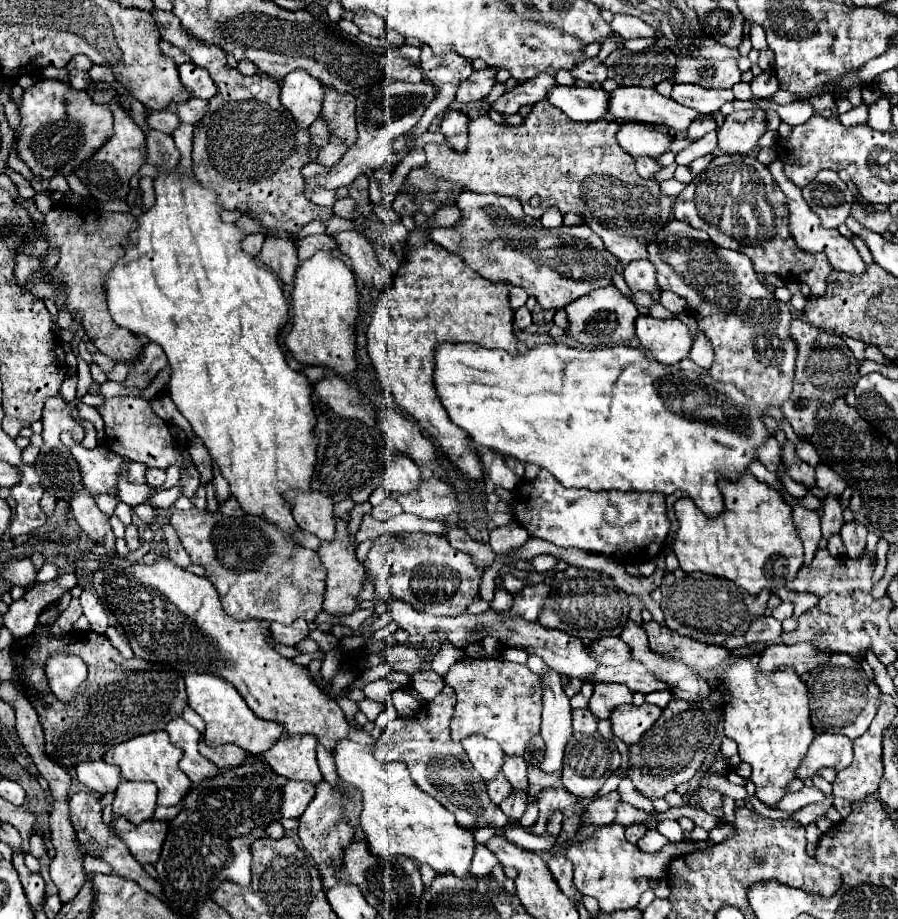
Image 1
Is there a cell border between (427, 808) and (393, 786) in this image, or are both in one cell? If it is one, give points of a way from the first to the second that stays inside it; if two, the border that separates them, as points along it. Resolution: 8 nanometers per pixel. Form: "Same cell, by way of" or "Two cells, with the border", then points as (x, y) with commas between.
Same cell, by way of (410, 802)

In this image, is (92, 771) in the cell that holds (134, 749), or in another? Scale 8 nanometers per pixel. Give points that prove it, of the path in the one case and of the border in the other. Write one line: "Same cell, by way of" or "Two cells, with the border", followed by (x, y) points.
Two cells, with the border (103, 759), (107, 764), (117, 765), (120, 768), (122, 781)

